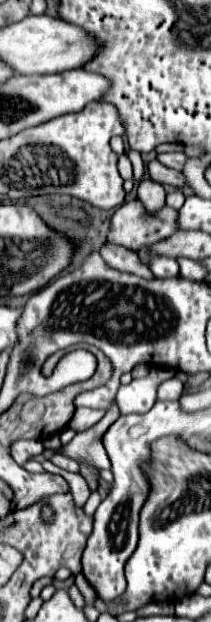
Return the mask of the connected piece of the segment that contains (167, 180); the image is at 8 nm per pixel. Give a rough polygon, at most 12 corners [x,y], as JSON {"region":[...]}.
{"region":[[151,160],[147,172],[159,184],[183,186],[183,174]]}

